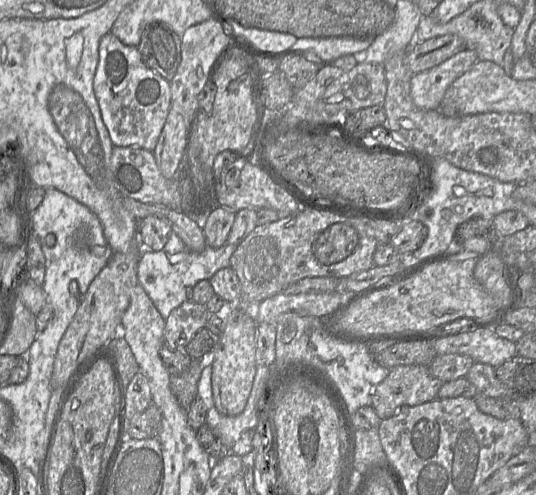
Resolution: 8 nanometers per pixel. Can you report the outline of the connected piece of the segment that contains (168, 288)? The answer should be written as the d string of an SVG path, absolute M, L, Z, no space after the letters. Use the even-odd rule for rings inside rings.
M171 232L164 248L160 251L144 249L137 267L138 282L164 319L172 310L187 301L186 288L194 287L201 280L209 280L217 271L230 266L230 259L238 245L226 243L220 248L207 246L198 253L189 250L181 238Z

